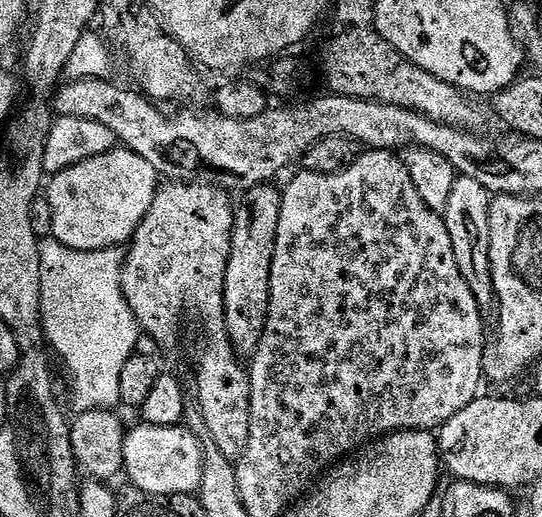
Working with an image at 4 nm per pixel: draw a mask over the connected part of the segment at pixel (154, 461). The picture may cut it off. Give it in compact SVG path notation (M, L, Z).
M142 422L136 424L136 428L132 427L125 438L123 472L131 479L128 481L134 487L158 496L185 496L198 493L203 460L183 460L183 436L187 430L181 426L170 428L169 426L149 426Z

